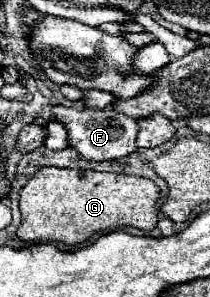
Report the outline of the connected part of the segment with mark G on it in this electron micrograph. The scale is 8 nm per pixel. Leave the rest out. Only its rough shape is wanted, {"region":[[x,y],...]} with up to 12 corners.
{"region":[[41,168],[21,188],[23,242],[83,244],[157,226],[141,176]]}

